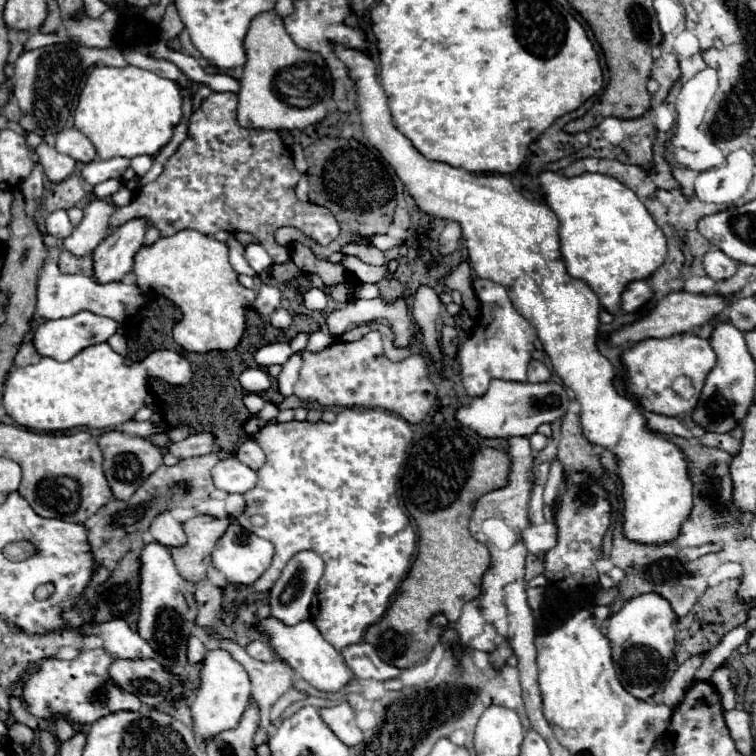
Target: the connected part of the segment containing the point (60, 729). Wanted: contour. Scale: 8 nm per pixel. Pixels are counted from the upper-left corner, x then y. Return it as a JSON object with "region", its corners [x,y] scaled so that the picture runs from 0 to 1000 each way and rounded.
{"region":[[[74,948],[71,951],[71,959],[74,959],[74,975],[79,978],[79,980],[87,980],[87,978],[93,978],[101,967],[98,967],[98,962],[95,962],[95,956],[90,954],[90,951],[85,951],[85,948]]]}

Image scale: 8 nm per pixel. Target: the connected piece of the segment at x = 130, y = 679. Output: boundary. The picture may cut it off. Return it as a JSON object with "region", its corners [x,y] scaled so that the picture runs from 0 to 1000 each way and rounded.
{"region":[[[151,869],[143,890],[159,911],[183,919],[183,925],[198,935],[206,935],[225,922],[228,896],[206,872]]]}

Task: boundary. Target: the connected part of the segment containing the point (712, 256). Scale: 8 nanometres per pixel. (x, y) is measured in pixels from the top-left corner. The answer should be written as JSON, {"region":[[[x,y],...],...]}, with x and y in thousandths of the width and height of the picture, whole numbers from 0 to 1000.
{"region":[[[939,329],[937,337],[931,340],[931,356],[934,356],[934,364],[942,366],[944,372],[955,372],[955,369],[963,369],[974,361],[976,356],[976,345],[966,343],[963,337],[958,337],[952,329]]]}

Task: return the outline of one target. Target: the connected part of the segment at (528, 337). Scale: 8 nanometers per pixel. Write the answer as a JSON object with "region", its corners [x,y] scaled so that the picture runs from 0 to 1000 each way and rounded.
{"region":[[[630,369],[624,377],[635,398],[635,414],[630,433],[606,459],[606,480],[616,520],[622,525],[635,525],[651,501],[696,504],[696,485],[704,475],[709,435],[683,411],[664,377],[646,369]]]}

